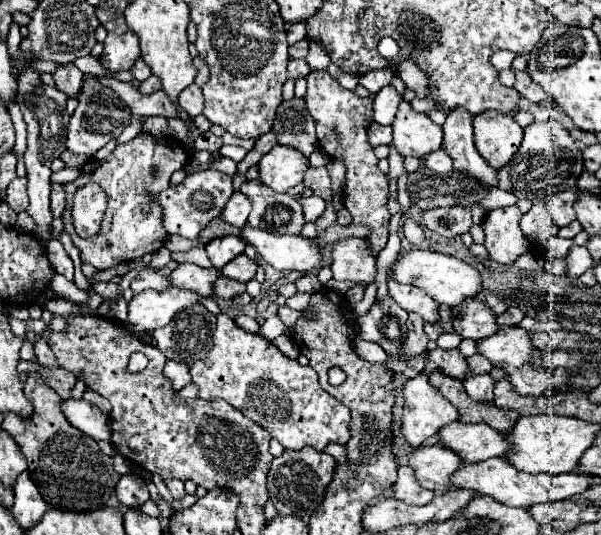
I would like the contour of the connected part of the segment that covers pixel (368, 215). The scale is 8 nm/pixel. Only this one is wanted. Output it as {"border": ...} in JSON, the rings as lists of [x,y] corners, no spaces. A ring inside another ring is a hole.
{"border":[[[319,70],[319,72],[311,72],[307,76],[307,94],[305,94],[305,100],[307,100],[307,108],[311,112],[311,116],[315,118],[315,124],[317,124],[317,138],[319,138],[319,144],[321,148],[331,156],[331,158],[339,158],[347,164],[347,188],[345,188],[345,206],[349,208],[351,216],[353,216],[353,224],[365,224],[371,228],[371,236],[369,236],[369,242],[375,250],[375,254],[379,250],[383,250],[385,242],[387,242],[387,236],[389,236],[389,210],[385,206],[387,202],[387,194],[389,194],[389,188],[387,188],[387,178],[381,174],[379,170],[379,158],[375,156],[373,148],[367,144],[367,129],[369,124],[373,122],[373,100],[371,98],[361,98],[357,96],[353,90],[345,90],[337,80],[333,80],[325,70]]]}

